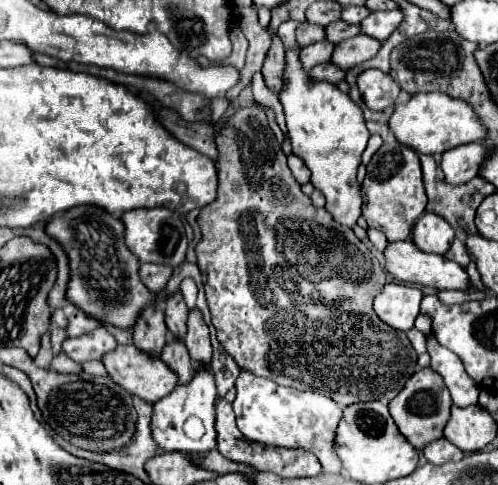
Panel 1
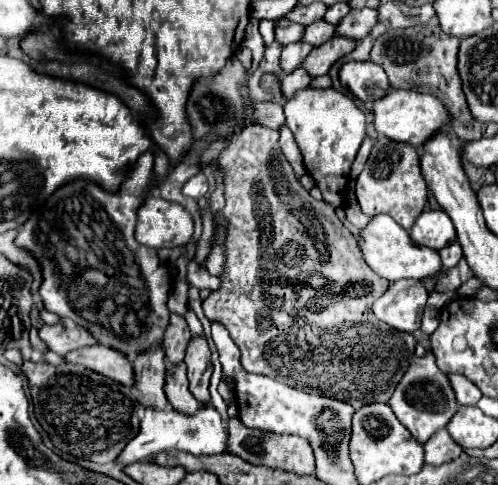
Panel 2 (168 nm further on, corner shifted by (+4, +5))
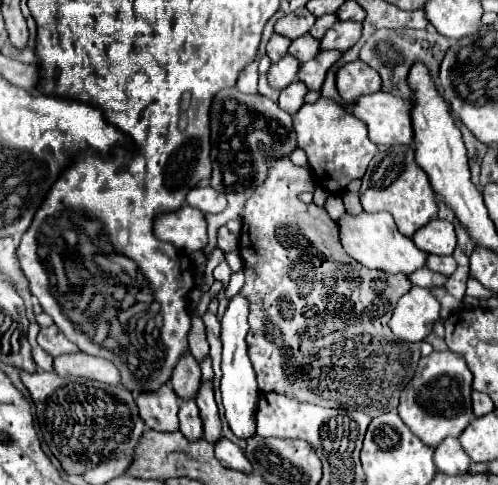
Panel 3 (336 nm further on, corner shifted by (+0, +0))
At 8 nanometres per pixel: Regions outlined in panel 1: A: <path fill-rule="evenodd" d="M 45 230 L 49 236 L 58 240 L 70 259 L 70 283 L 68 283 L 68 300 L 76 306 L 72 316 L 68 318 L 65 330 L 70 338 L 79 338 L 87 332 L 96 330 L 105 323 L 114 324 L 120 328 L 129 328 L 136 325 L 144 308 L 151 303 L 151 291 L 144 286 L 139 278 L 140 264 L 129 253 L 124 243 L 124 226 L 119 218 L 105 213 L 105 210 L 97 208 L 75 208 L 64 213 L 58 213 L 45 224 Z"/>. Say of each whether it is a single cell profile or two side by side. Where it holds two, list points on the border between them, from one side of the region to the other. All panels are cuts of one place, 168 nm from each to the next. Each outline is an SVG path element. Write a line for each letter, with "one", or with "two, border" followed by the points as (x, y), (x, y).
A: two, border (76, 307), (79, 306), (103, 324)

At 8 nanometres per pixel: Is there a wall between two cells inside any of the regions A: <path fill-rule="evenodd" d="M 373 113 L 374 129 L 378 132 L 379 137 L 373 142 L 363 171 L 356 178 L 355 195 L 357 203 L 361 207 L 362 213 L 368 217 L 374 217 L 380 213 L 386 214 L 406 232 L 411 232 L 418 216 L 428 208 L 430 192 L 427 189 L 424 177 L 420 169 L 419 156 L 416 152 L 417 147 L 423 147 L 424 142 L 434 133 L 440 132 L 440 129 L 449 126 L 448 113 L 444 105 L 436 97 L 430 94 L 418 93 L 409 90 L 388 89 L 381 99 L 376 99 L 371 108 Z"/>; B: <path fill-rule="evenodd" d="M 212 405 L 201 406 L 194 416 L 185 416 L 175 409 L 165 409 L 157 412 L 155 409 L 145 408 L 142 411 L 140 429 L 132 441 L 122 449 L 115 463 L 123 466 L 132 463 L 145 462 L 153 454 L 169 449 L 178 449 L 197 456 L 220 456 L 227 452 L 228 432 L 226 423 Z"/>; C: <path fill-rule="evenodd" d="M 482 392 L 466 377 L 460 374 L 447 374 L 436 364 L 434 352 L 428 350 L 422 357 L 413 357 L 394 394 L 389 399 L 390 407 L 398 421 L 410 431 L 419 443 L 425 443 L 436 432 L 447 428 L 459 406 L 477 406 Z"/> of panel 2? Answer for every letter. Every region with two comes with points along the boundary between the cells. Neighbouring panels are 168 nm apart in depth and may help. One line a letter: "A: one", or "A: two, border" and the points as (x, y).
A: two, border (379, 136), (383, 135), (393, 140), (407, 142), (415, 148)
B: one
C: two, border (449, 374), (451, 387), (459, 405)

